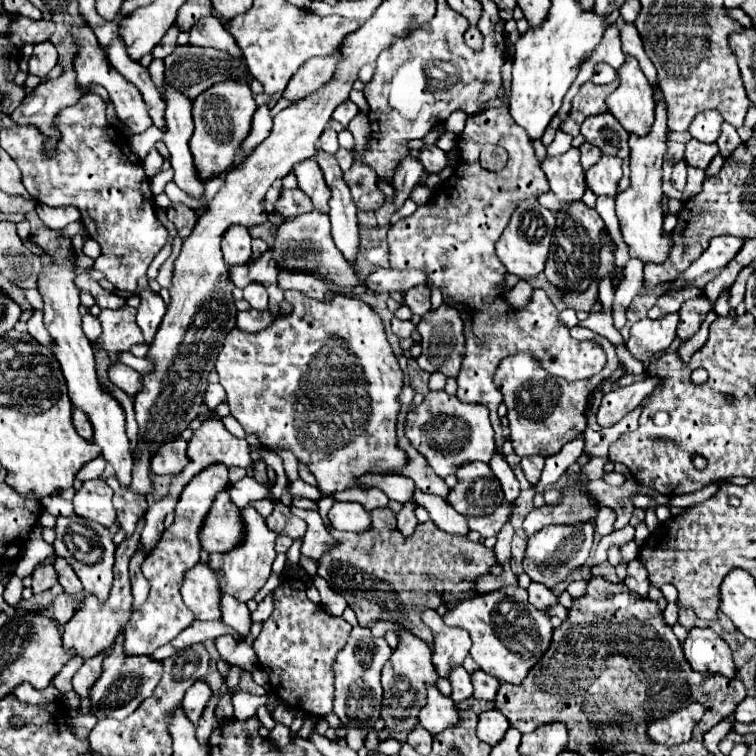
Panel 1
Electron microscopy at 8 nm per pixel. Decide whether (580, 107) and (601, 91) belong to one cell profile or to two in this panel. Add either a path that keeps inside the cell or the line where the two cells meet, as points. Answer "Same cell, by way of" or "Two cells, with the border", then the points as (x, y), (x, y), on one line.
Same cell, by way of (583, 102)

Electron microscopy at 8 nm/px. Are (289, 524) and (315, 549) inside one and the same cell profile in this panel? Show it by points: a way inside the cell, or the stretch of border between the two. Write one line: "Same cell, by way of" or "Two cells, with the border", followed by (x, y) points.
Two cells, with the border (290, 509), (290, 511), (294, 515), (300, 517), (301, 519), (303, 519), (303, 521), (307, 522), (306, 535), (302, 540)

